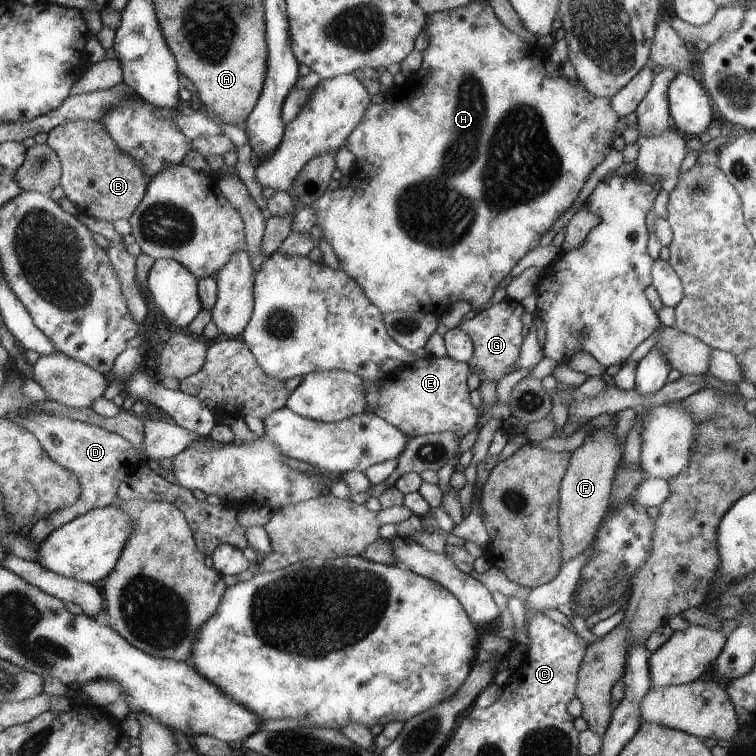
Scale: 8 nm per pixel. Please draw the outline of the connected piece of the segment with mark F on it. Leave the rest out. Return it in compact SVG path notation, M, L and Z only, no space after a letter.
M595 428L591 437L585 438L574 451L570 452L570 466L562 476L559 487L559 538L562 542L562 562L567 562L589 548L594 540L598 524L610 506L610 492L613 478L622 458L620 446L615 442L615 435L604 434Z

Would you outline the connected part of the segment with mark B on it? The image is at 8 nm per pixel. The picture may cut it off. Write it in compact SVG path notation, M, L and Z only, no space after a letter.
M66 120L51 130L47 142L62 160L60 186L81 213L110 223L129 218L145 194L148 176L138 160L116 147L99 121Z

